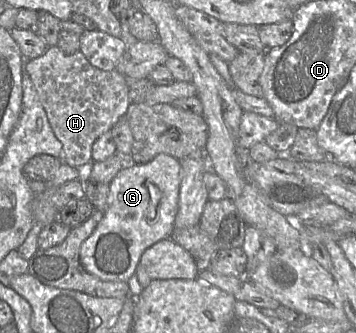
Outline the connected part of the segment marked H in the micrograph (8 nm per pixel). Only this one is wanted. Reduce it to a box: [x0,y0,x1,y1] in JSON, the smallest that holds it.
[25,46,131,170]

